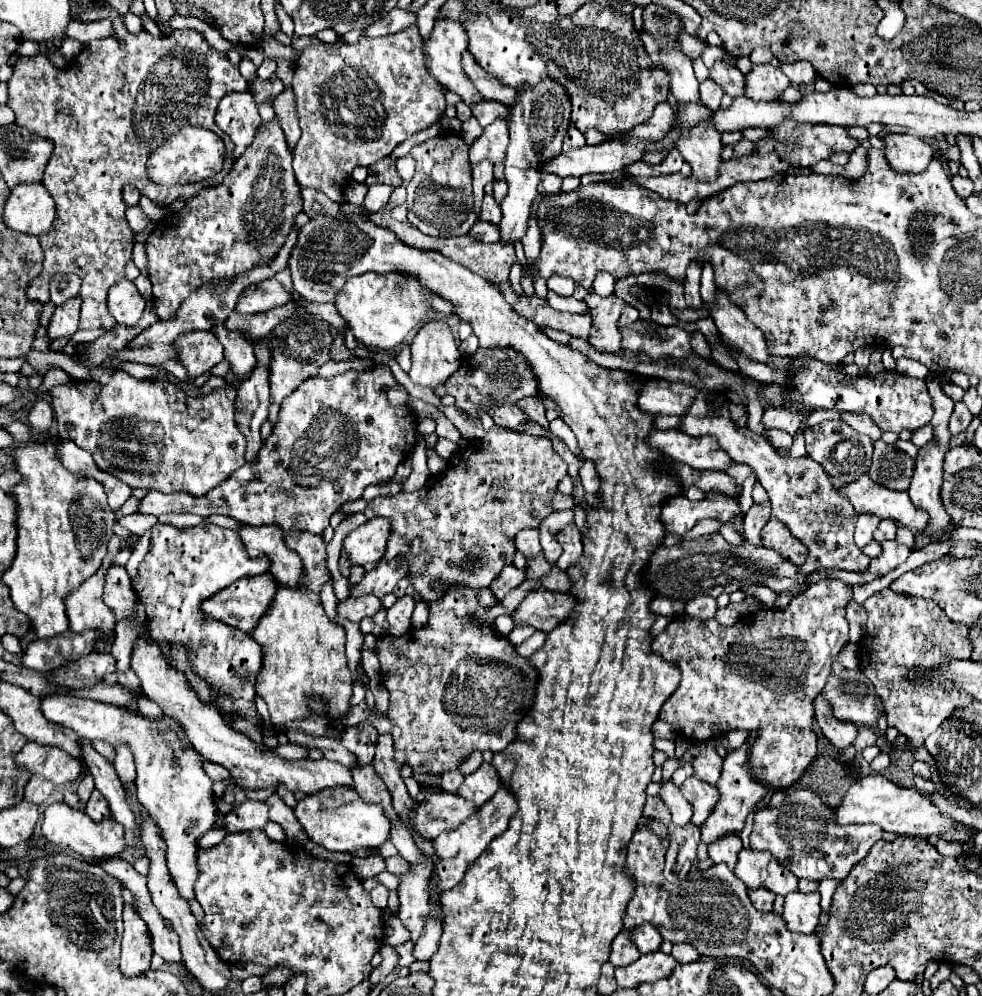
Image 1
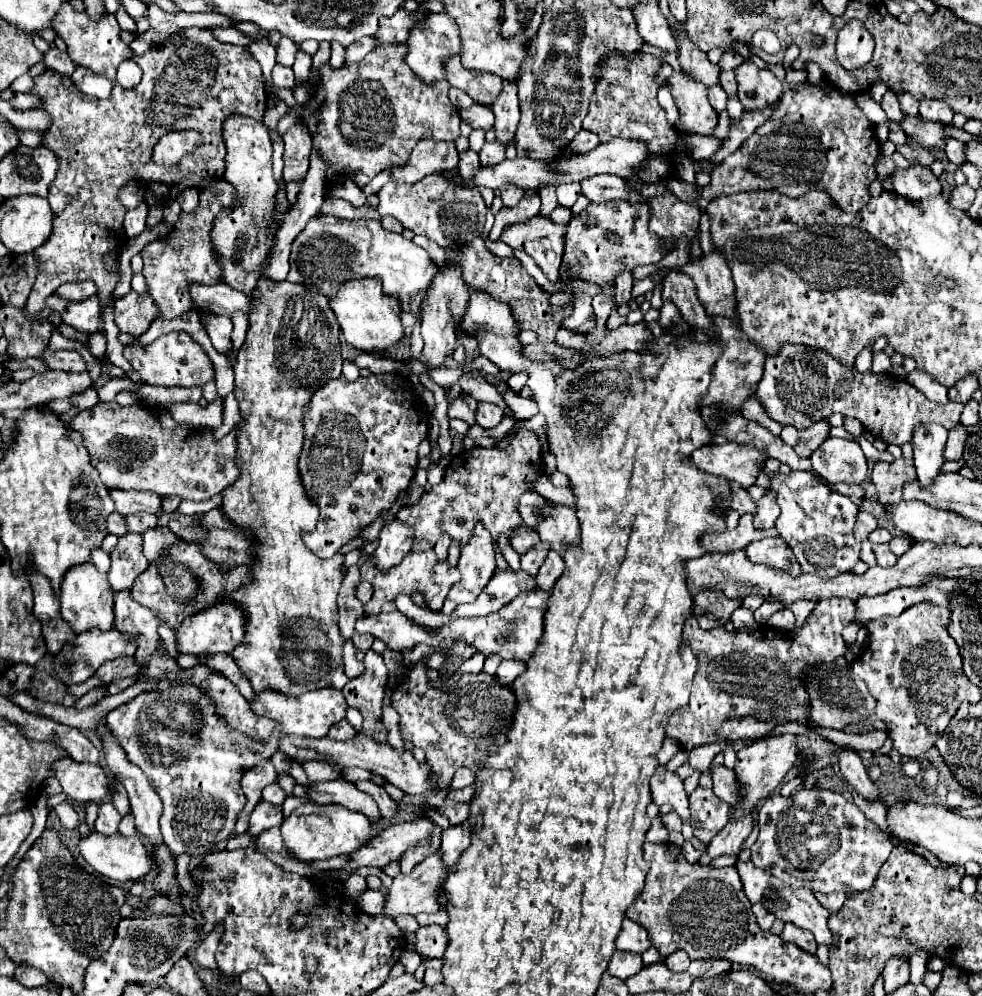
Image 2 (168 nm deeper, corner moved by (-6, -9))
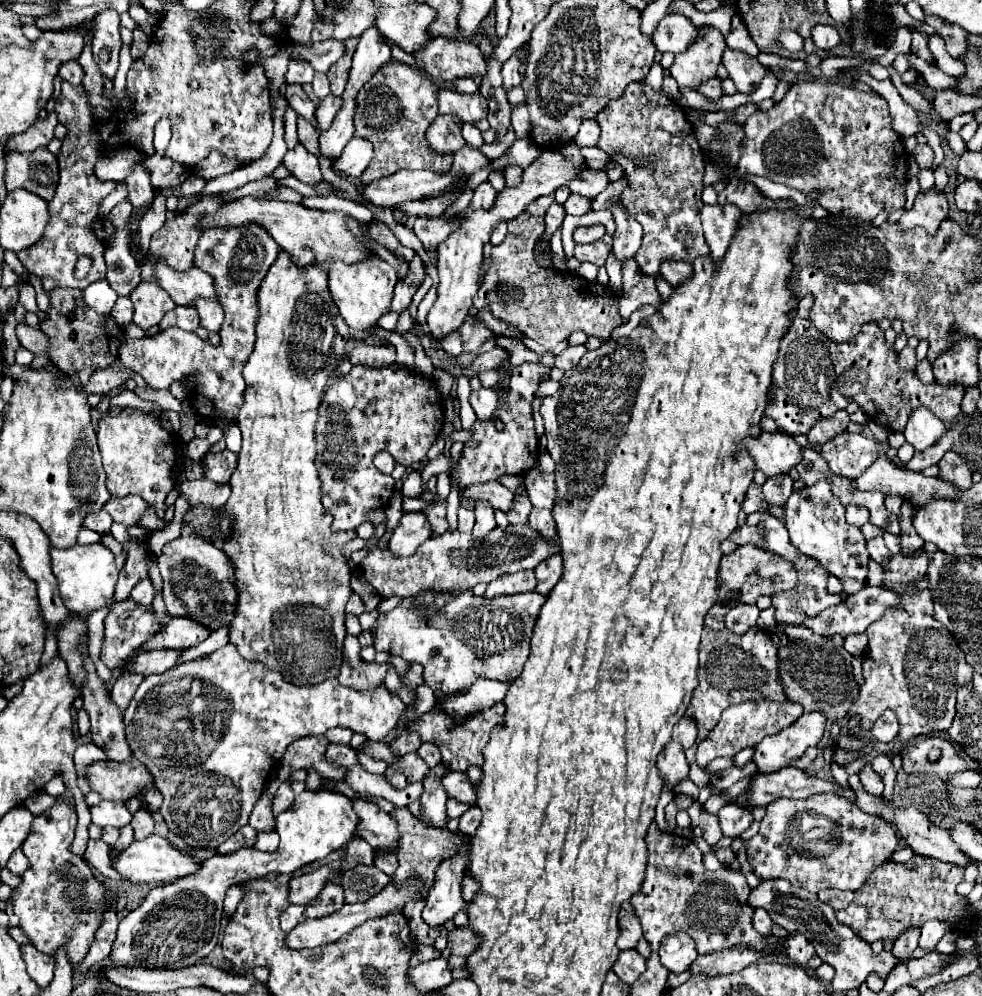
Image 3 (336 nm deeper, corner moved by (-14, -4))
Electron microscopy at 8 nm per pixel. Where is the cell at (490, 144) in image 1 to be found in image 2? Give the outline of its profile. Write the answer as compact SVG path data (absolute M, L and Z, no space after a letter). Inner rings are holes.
M504 80L500 96L492 104L496 122L494 122L494 132L496 140L500 140L504 146L514 138L518 120L520 120L520 108L518 108L518 96L516 96L516 84Z

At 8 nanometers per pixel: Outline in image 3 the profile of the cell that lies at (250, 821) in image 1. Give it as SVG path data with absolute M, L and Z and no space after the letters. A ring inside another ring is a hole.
M286 781L286 783L282 783L280 789L276 791L276 797L274 797L274 803L272 803L272 813L274 813L274 817L280 815L280 811L286 811L286 809L292 805L292 801L294 801L294 793L292 793L292 789L290 789L290 783Z

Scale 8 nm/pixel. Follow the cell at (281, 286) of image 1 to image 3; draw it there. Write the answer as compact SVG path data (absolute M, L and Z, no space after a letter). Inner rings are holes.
M164 261L156 265L156 279L176 305L192 305L194 299L216 299L216 285L206 271L192 267L190 271L174 271Z

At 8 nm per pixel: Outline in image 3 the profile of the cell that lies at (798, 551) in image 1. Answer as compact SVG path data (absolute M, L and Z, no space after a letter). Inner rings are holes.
M748 543L748 545L740 545L734 553L722 557L718 579L722 583L722 587L718 589L718 601L714 603L714 607L710 607L704 619L704 625L716 631L724 629L724 617L732 607L740 603L756 603L760 595L774 595L780 591L790 591L796 585L798 571L796 567L792 567L792 563L788 563L788 559L780 559L780 555L772 551L760 551L760 547L752 547L752 543Z

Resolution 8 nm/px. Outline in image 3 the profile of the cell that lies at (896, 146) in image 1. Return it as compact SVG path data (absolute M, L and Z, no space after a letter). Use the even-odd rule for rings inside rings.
M934 187L928 189L928 191L920 191L912 209L906 211L902 217L900 217L900 225L910 229L910 227L924 227L930 235L936 233L936 229L940 227L940 223L948 217L948 201L946 201L946 195L936 191Z

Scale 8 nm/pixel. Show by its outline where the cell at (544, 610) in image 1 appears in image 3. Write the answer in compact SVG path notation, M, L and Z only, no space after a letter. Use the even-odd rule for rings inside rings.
M472 591L454 593L454 595L436 595L436 593L420 593L378 617L378 627L374 633L374 647L376 651L390 651L392 655L400 655L408 663L422 663L424 665L424 683L434 689L438 697L450 695L458 689L470 689L474 677L490 677L498 681L514 681L528 655L530 655L530 637L534 631L534 623L538 619L540 607L546 603L546 595L536 591L524 595L508 595L508 597L494 597L484 599L476 597Z

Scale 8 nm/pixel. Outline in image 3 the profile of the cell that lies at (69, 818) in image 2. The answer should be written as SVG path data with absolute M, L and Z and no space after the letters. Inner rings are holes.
M42 793L42 795L36 795L36 797L28 797L22 805L28 807L34 815L40 815L40 813L44 813L46 809L50 809L56 801L58 801L56 797L48 795L48 793Z

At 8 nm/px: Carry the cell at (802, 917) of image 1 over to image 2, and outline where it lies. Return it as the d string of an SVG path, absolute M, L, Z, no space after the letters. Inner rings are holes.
M786 924L780 938L784 942L790 942L790 944L796 944L798 948L802 948L804 952L808 954L816 954L816 942L812 940L812 934L810 932L804 932L802 928L796 928L794 924Z

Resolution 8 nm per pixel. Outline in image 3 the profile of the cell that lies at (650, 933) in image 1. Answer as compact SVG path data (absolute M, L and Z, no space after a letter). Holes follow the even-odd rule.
M630 901L622 905L618 915L618 925L620 925L620 937L616 943L618 949L634 949L636 943L642 939L642 927L640 927L640 921L636 919L636 913Z

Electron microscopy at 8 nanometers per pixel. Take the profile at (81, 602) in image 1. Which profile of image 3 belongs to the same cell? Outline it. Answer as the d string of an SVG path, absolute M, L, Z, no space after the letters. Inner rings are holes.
M102 543L74 545L70 549L50 549L50 555L52 555L52 571L58 579L62 601L70 611L90 615L96 609L112 607L116 603L112 595L120 571L116 569L114 555L108 547L104 547Z

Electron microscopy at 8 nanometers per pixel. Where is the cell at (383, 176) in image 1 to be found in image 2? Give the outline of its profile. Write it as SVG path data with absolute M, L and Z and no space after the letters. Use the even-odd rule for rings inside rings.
M420 138L418 146L412 150L410 160L412 160L412 164L408 164L408 168L380 172L380 176L372 178L362 188L362 192L366 196L372 196L390 180L414 184L428 174L454 170L458 166L458 150L456 150L454 142L438 142L434 138Z

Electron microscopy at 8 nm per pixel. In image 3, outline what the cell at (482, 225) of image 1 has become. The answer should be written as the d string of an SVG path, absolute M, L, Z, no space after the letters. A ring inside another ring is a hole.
M592 225L592 227L576 227L574 229L574 241L576 243L594 243L598 239L602 239L602 235L606 233L604 225Z

